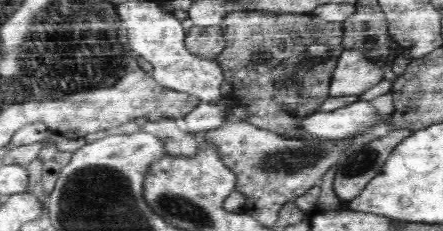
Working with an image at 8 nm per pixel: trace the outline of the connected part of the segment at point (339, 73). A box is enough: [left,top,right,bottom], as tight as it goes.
[330,47,384,98]

